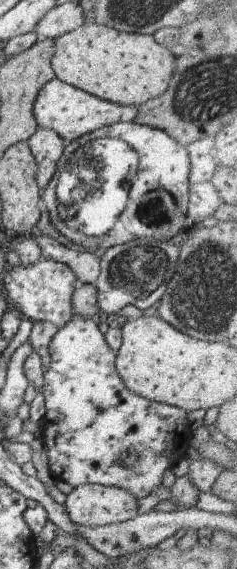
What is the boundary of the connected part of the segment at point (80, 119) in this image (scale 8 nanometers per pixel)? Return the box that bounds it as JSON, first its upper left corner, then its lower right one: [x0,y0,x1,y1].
[32,78,137,143]

